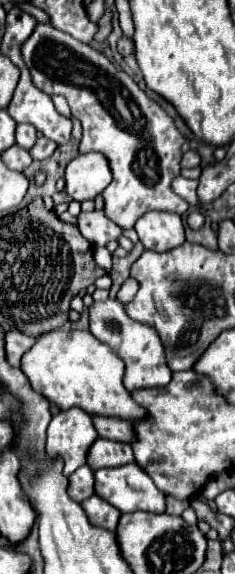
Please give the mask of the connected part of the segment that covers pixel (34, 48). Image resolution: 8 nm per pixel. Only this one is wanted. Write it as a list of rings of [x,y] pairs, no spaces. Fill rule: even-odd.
[[[37,25],[31,39],[27,39],[21,45],[21,57],[31,71],[33,85],[51,97],[63,95],[71,107],[73,117],[81,121],[83,139],[81,139],[79,151],[81,153],[99,151],[109,159],[113,181],[103,191],[103,199],[105,199],[105,215],[113,223],[117,223],[121,229],[131,229],[143,213],[153,209],[173,211],[179,215],[185,215],[189,211],[189,205],[171,189],[171,181],[181,171],[181,165],[179,165],[183,155],[181,145],[185,143],[185,137],[179,133],[179,129],[175,127],[175,121],[163,111],[163,107],[157,105],[151,97],[147,97],[125,71],[119,71],[101,51],[69,37],[63,31],[53,29],[51,25]]]

